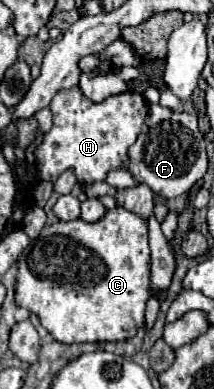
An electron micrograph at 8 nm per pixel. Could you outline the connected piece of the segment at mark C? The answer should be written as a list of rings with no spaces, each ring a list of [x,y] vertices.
[[[116,207],[106,211],[106,215],[96,223],[84,223],[82,219],[74,221],[58,221],[54,225],[46,225],[36,241],[32,241],[18,259],[18,275],[16,275],[16,305],[36,313],[40,317],[42,327],[60,343],[96,343],[96,341],[126,341],[136,335],[138,327],[144,325],[144,303],[150,297],[150,251],[148,251],[148,225],[136,213],[126,211],[124,207]]]

